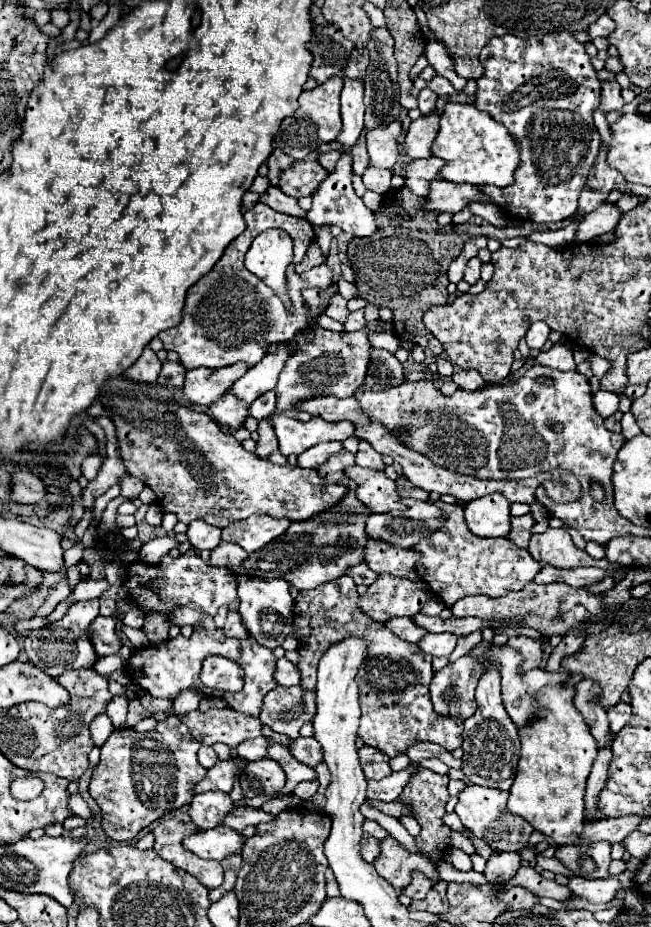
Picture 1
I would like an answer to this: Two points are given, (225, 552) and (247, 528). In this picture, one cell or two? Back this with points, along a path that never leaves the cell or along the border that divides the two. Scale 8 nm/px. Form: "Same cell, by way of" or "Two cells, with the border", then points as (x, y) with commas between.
Two cells, with the border (222, 542), (232, 542), (238, 544), (240, 547), (242, 547), (242, 549), (244, 549), (244, 551), (247, 551), (249, 554)

